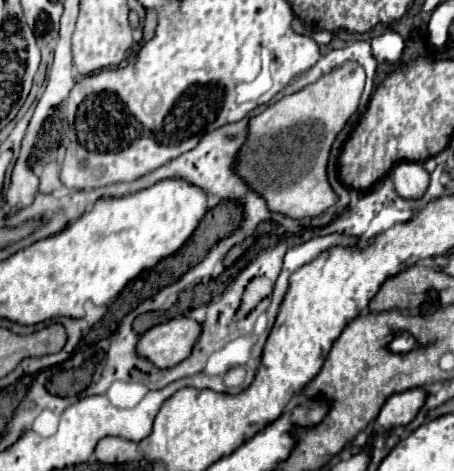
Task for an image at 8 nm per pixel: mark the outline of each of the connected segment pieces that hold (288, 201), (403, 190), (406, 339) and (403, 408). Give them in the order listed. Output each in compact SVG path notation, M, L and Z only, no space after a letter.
M344 64L316 84L280 98L250 118L248 142L240 150L236 172L266 198L270 210L290 218L314 218L338 202L338 194L328 182L326 166L336 136L358 110L364 78L360 64Z
M400 162L392 170L396 192L406 200L418 200L424 196L430 184L430 174L418 162Z
M400 332L388 342L386 348L394 354L406 354L406 352L412 352L414 348L418 348L418 342L408 332Z
M412 388L390 396L374 422L374 434L384 434L396 426L410 424L416 418L418 410L424 406L426 396L428 394L424 388Z

